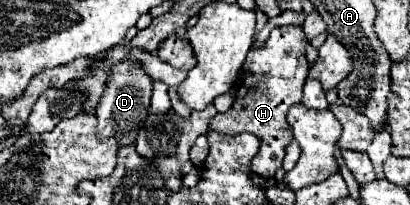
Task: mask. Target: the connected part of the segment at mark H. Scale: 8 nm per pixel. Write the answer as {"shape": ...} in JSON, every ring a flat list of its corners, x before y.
{"shape":[[281,26,273,28,271,36,263,46,253,46,245,58,243,80,237,86,235,100,225,114,217,114,209,122,209,130,221,136,233,136,251,132,261,140,259,152,251,162,251,170,265,180,275,180,275,172,281,168,285,158,285,148,293,140,293,128,287,122,287,112,301,104,303,84,307,80,309,62,305,58,307,38,301,26]]}

